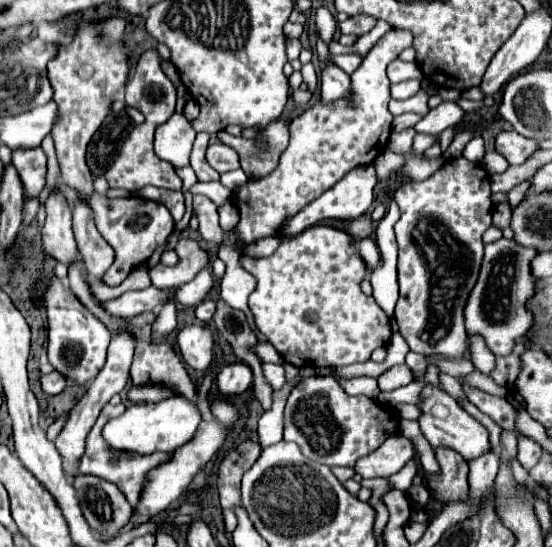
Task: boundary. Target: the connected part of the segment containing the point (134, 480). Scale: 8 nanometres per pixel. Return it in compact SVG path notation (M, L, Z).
M106 404L100 412L100 416L96 420L96 423L90 430L86 440L86 451L82 460L80 460L80 474L94 474L94 476L102 476L104 480L110 480L114 484L118 484L118 488L122 488L122 492L126 494L126 498L130 500L130 504L138 502L138 496L140 496L140 490L142 490L142 482L144 482L144 476L150 468L162 464L168 454L150 454L150 456L140 456L135 452L126 452L118 450L110 450L106 448L106 442L102 438L101 430L102 424L108 420L108 418L114 418L114 416L120 416L124 412L124 404L118 404L118 406L112 406L112 404Z

